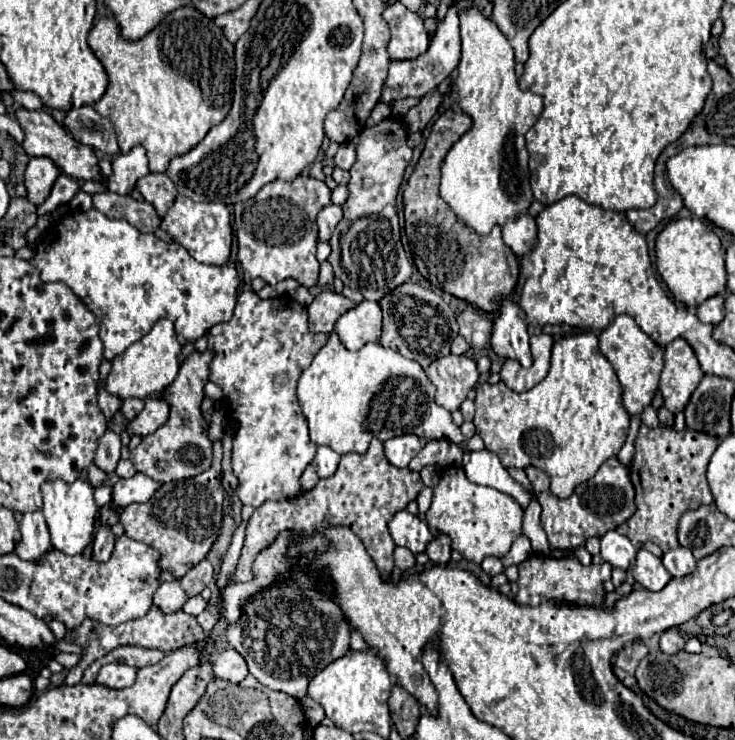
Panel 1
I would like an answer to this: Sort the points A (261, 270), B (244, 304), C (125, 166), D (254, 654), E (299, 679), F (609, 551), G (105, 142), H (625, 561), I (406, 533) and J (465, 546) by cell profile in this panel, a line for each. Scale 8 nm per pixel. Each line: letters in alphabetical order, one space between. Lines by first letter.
A
B
C
D E
F H
G
I
J

